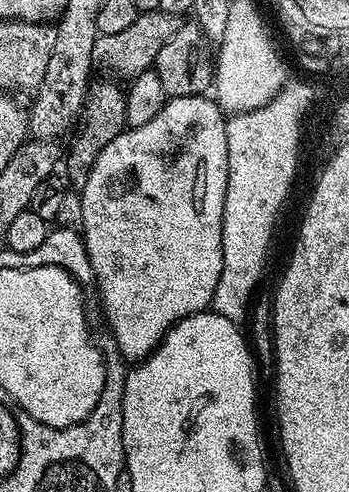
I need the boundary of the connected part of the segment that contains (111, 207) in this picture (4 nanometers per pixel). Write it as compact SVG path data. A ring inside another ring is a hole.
M189 95L188 97L167 98L166 103L148 121L139 127L132 127L121 131L113 141L104 145L100 157L96 157L96 165L92 165L92 173L88 173L88 181L80 189L83 203L83 221L80 226L80 234L86 242L88 249L88 261L92 261L94 270L94 283L98 287L98 295L102 298L102 311L106 314L106 323L114 334L113 346L121 353L123 360L141 361L147 355L152 354L158 347L159 341L168 333L172 325L176 325L184 317L195 315L207 310L214 302L216 285L220 281L220 269L222 268L222 218L224 217L224 193L228 185L228 137L226 136L226 120L221 107L213 98L206 95ZM137 143L142 143L142 175L134 179L134 187L127 191L121 191L105 175L126 175L134 167L134 154L137 153Z

